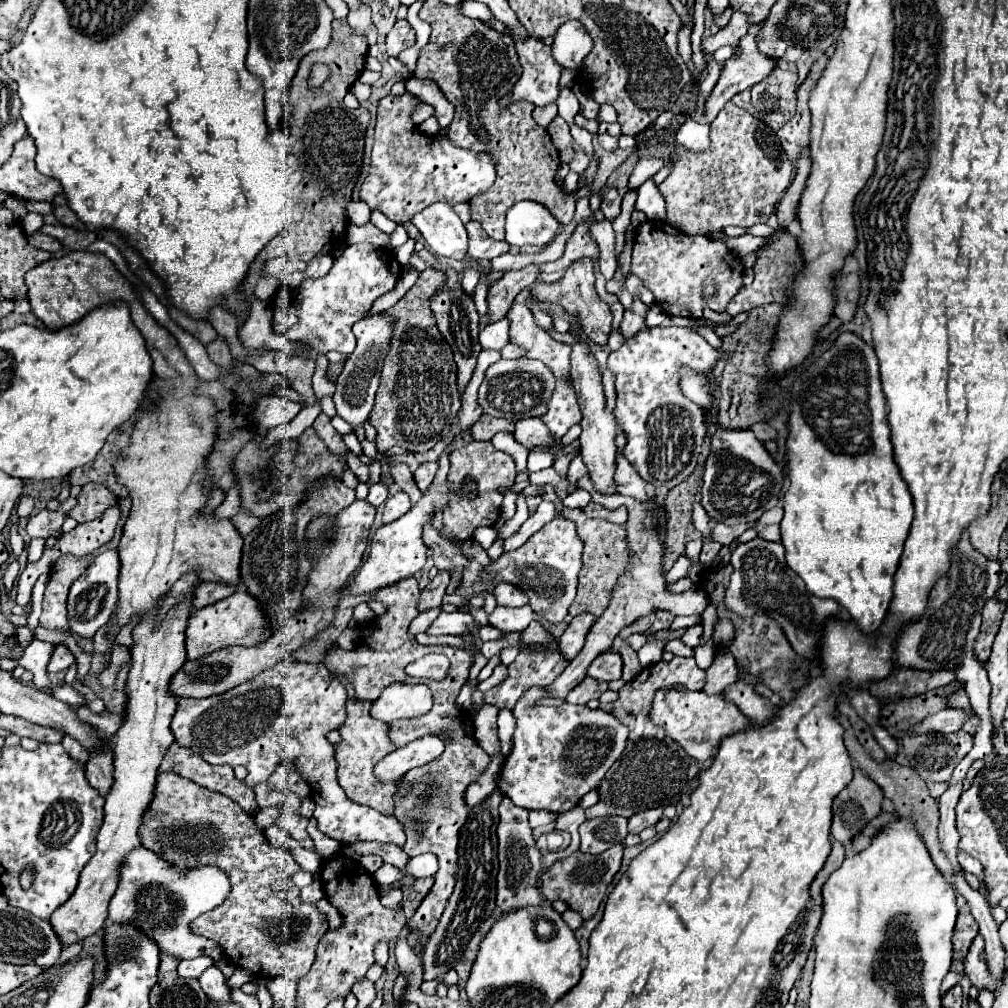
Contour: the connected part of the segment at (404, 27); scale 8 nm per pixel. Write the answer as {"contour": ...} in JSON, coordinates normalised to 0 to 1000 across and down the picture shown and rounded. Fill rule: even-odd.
{"contour":[[[394,20],[388,32],[384,34],[384,54],[394,56],[398,50],[412,44],[412,30],[404,20]]]}

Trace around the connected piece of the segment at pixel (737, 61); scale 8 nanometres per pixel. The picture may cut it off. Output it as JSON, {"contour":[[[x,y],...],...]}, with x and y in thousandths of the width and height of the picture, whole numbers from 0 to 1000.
{"contour":[[[745,32],[735,36],[733,54],[721,60],[709,87],[699,101],[699,121],[705,123],[713,109],[719,105],[719,101],[723,101],[729,93],[745,87],[749,81],[755,81],[765,67],[767,60],[751,50],[749,36]]]}

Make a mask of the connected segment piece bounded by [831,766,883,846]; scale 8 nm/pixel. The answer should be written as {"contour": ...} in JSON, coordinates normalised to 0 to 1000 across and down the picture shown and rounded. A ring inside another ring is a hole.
{"contour":[[[848,760],[846,774],[826,794],[824,829],[840,839],[840,835],[872,808],[874,796],[874,782]]]}

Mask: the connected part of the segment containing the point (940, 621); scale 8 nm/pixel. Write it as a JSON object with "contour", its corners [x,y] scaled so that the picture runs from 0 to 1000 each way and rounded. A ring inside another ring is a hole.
{"contour":[[[955,528],[951,538],[943,546],[943,562],[938,571],[934,571],[924,585],[920,605],[906,613],[902,619],[898,619],[892,625],[890,631],[890,655],[894,661],[904,661],[910,665],[947,665],[949,675],[957,681],[959,690],[963,692],[963,700],[967,708],[971,710],[971,720],[967,726],[967,738],[965,744],[947,760],[943,772],[941,772],[941,782],[936,786],[932,792],[932,806],[934,806],[934,815],[932,815],[932,833],[934,839],[939,843],[939,851],[947,855],[947,861],[953,865],[953,859],[949,857],[949,835],[951,835],[951,825],[947,821],[947,800],[951,796],[951,790],[955,786],[955,774],[961,764],[961,760],[967,754],[977,754],[983,750],[985,740],[983,740],[983,726],[985,726],[985,712],[981,706],[981,688],[983,688],[983,679],[979,677],[979,667],[975,665],[975,659],[969,657],[965,649],[965,637],[971,629],[973,621],[973,603],[979,593],[983,593],[989,585],[991,579],[991,567],[993,560],[989,556],[977,554],[973,548],[969,548],[963,538],[961,530]]]}

